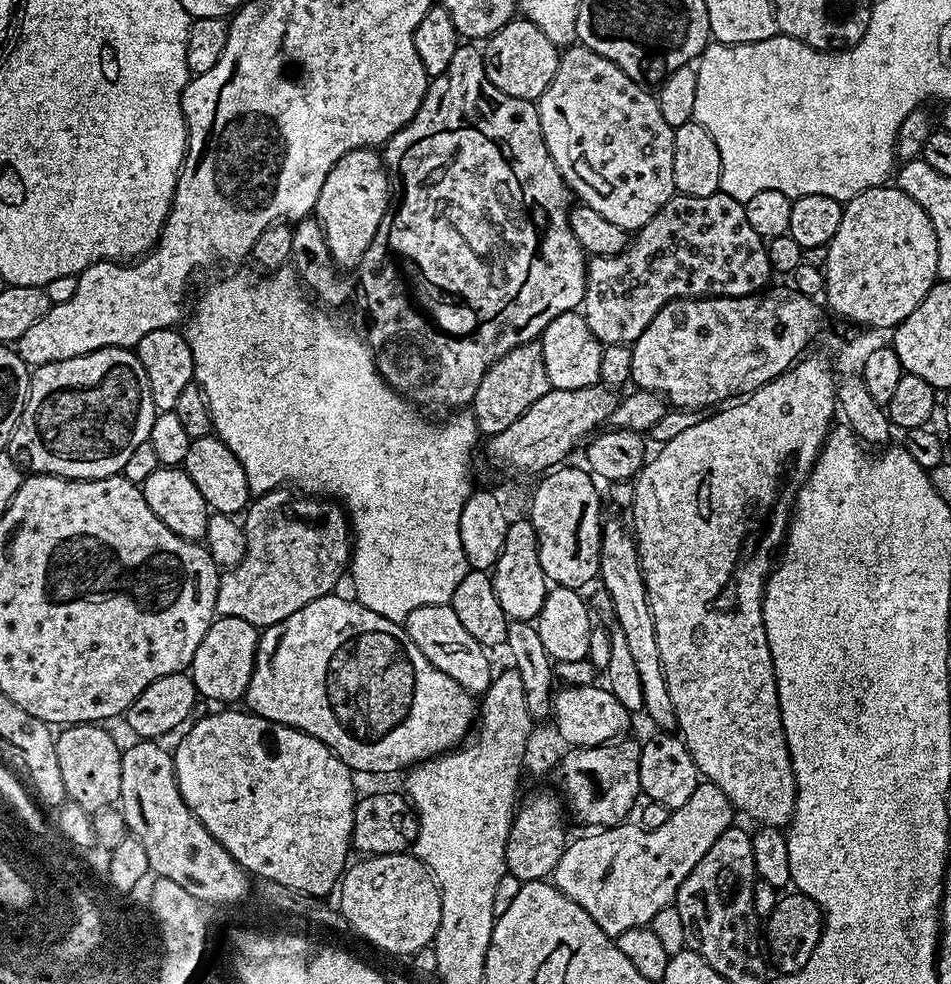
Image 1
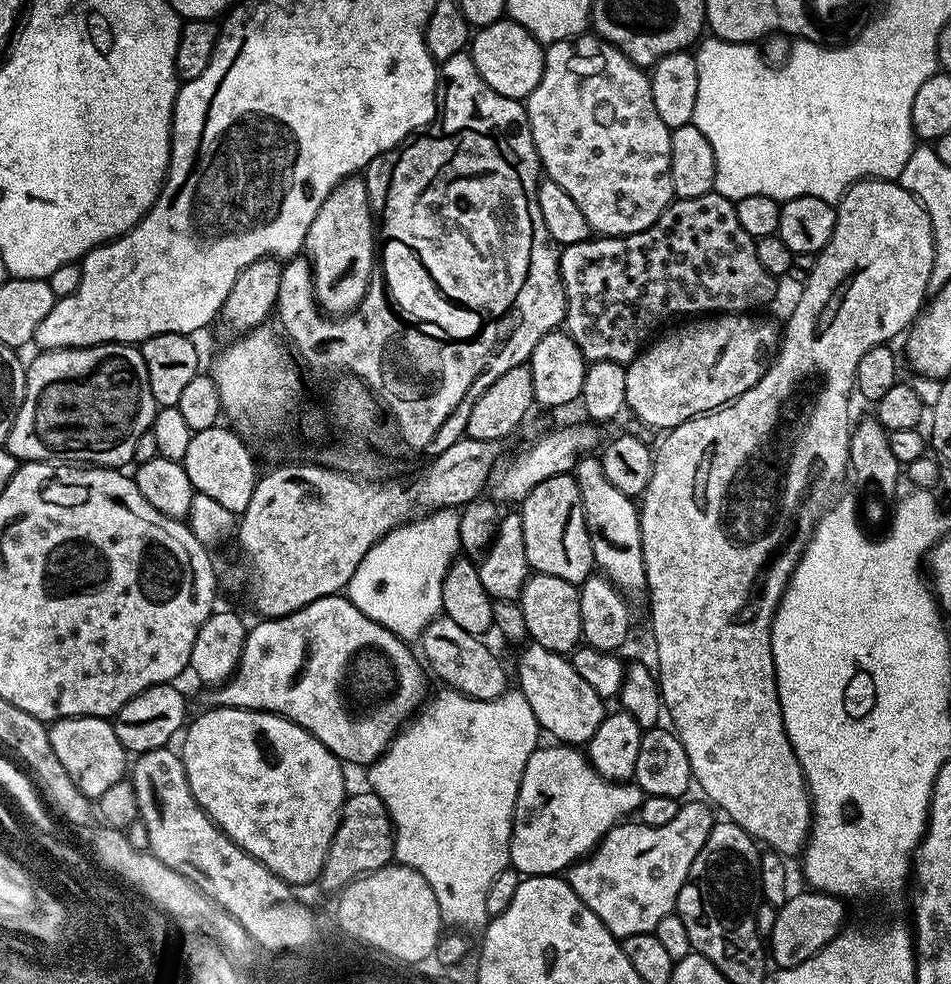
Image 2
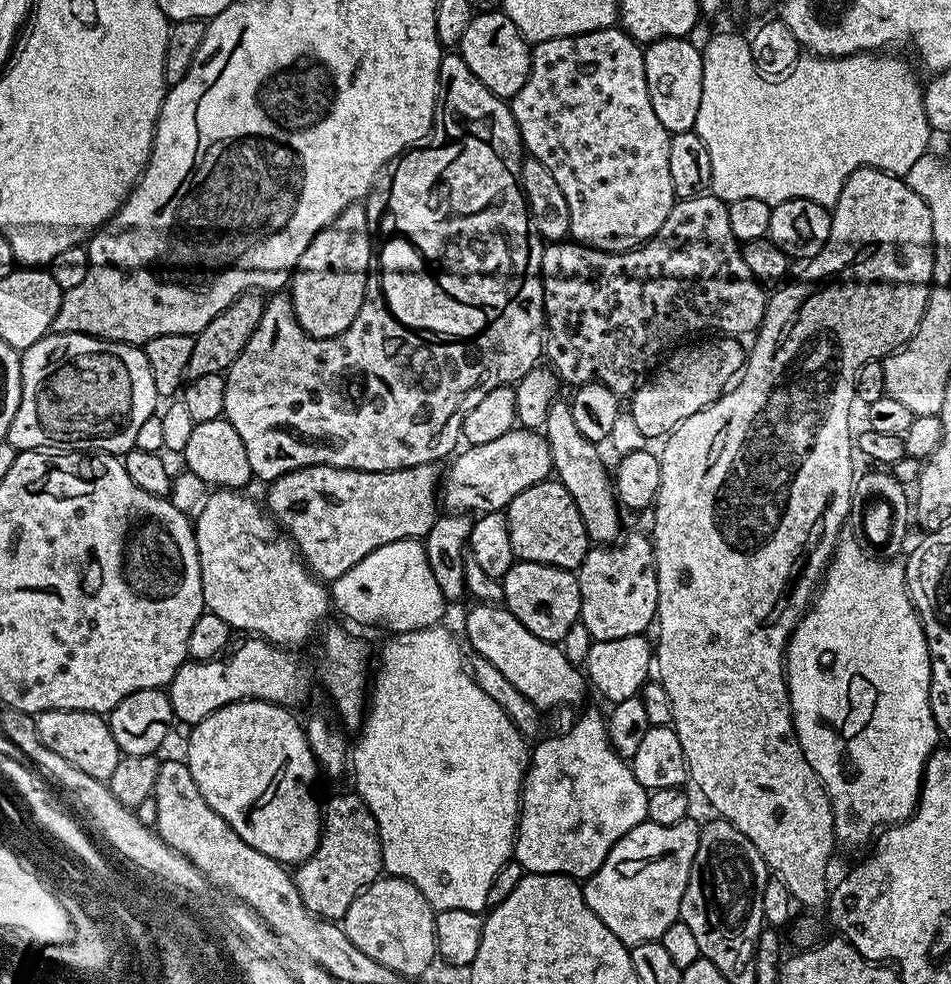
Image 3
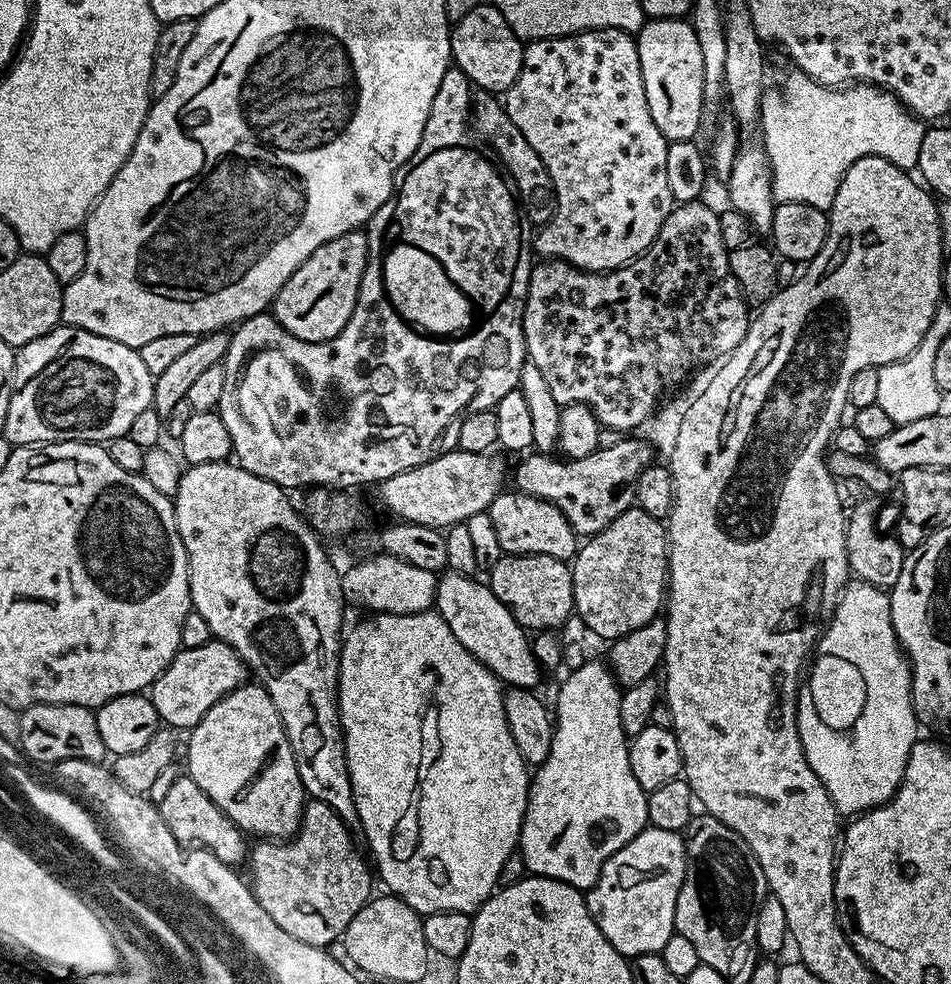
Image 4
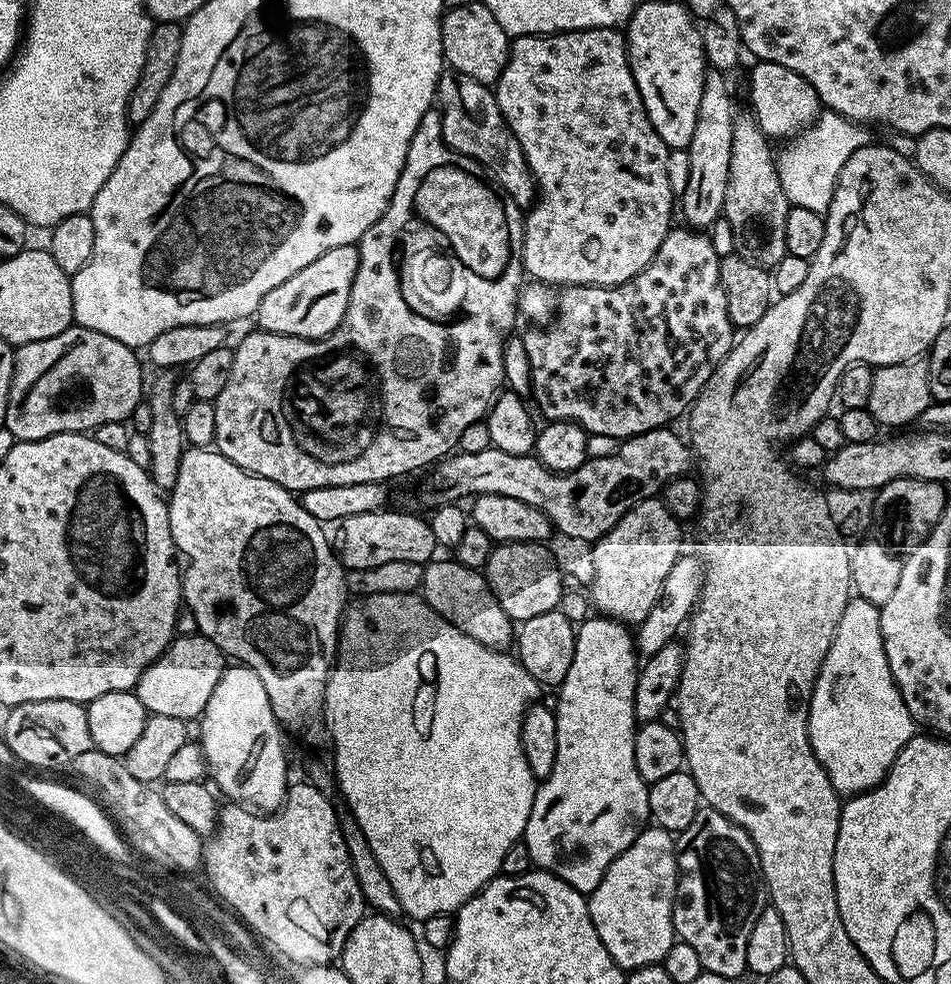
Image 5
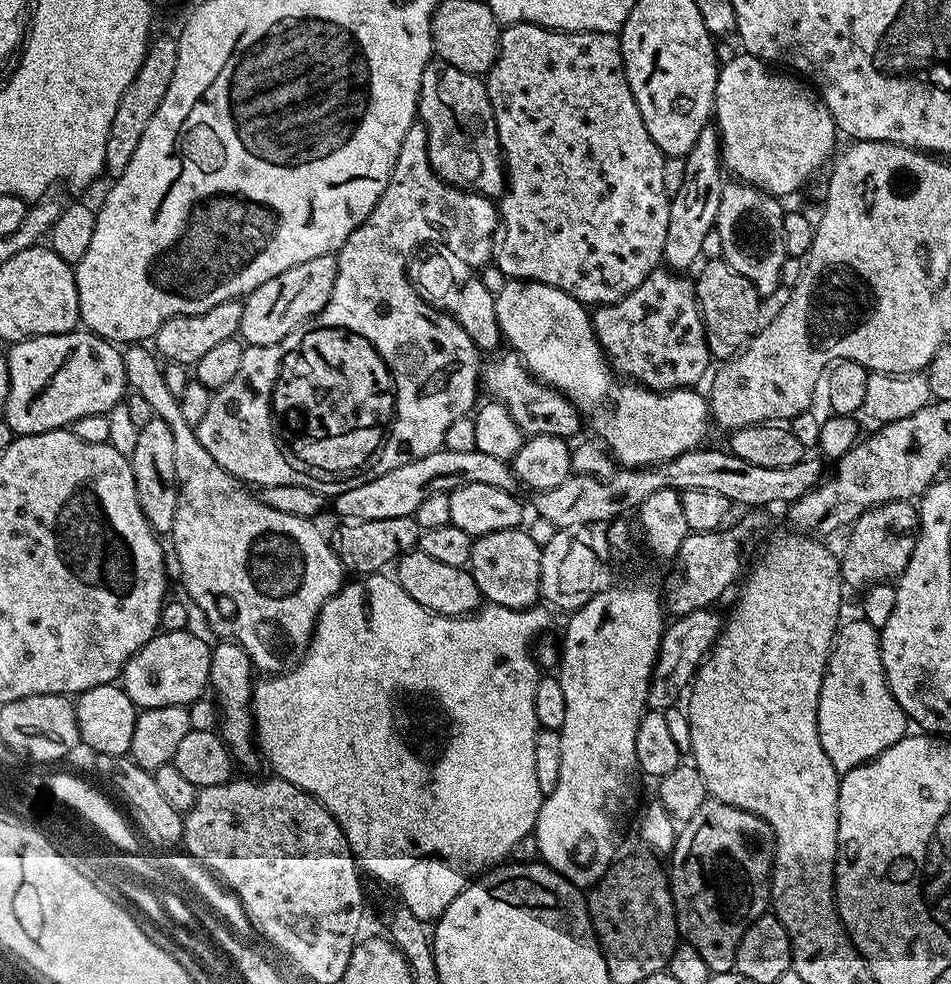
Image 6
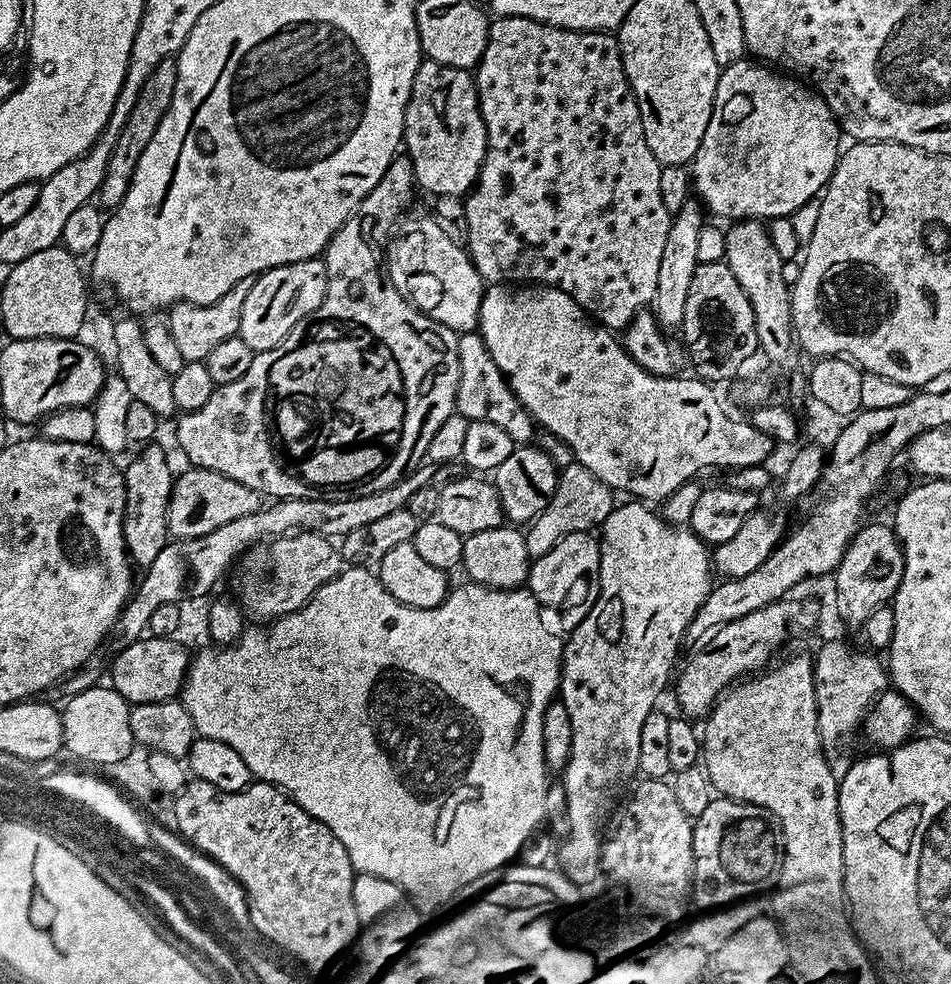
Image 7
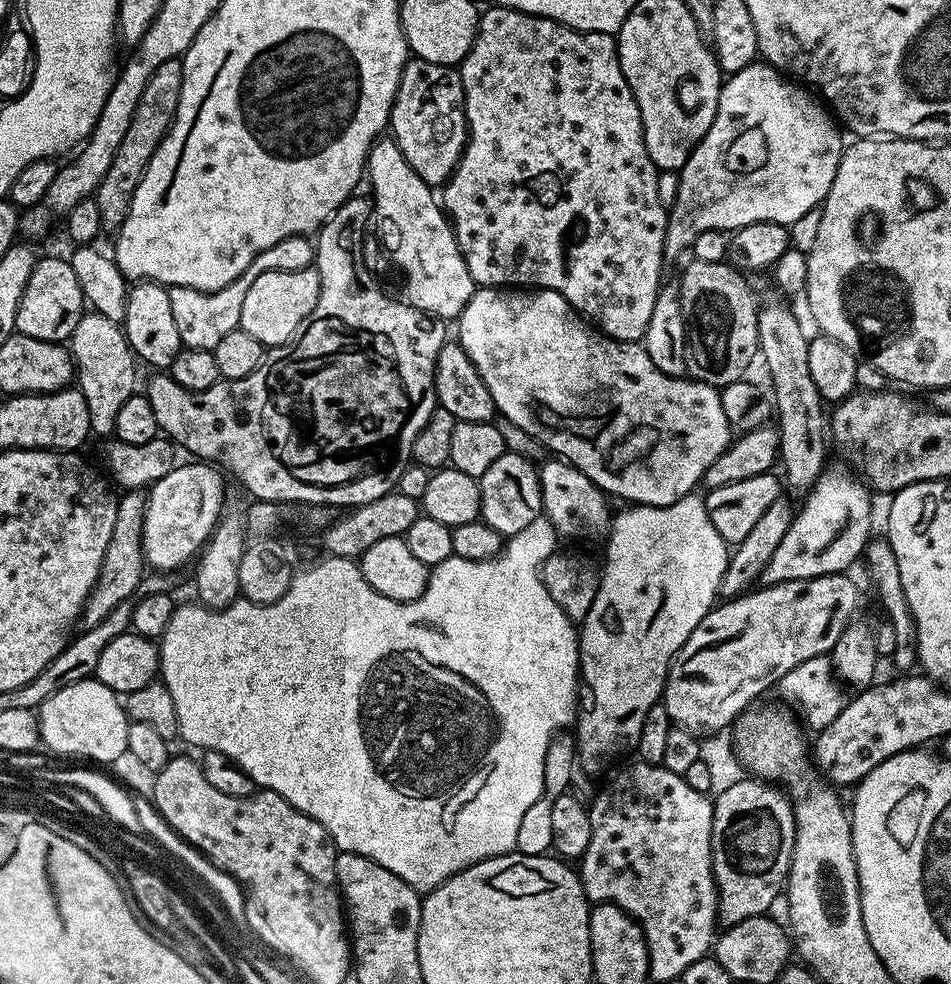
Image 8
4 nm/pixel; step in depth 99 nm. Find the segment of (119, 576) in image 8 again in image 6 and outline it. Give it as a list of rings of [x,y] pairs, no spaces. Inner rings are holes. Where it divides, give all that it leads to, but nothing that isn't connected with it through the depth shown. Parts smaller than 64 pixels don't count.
[[[153,416],[146,426],[140,428],[138,442],[130,459],[134,486],[138,490],[138,506],[142,506],[146,522],[157,534],[171,533],[174,514],[178,510],[178,485],[174,470],[174,434],[170,434],[170,426],[166,426],[162,418]]]

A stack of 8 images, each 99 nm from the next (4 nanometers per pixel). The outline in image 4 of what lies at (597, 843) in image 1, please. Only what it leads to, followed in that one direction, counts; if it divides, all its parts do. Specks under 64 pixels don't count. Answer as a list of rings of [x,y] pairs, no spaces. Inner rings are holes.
[[[647,827],[641,830],[622,850],[615,852],[606,861],[600,871],[600,877],[596,880],[593,888],[587,889],[586,899],[588,909],[602,934],[606,934],[606,942],[614,946],[625,958],[660,953],[662,946],[670,942],[670,938],[676,930],[674,922],[674,910],[678,902],[678,894],[682,890],[682,882],[686,874],[686,846],[685,837],[679,832],[670,830],[658,830],[654,827]]]

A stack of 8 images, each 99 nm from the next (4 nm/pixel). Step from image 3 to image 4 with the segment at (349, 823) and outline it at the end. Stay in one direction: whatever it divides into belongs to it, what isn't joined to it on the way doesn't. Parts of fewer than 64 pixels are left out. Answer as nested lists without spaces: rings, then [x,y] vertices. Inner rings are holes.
[[[309,799],[304,805],[300,830],[295,836],[283,842],[256,842],[251,845],[252,893],[256,895],[256,901],[260,903],[262,910],[266,910],[266,914],[270,914],[270,918],[274,918],[274,922],[278,922],[282,930],[286,930],[286,934],[310,946],[328,948],[335,940],[337,943],[343,937],[354,914],[358,914],[358,910],[362,910],[362,906],[368,903],[373,895],[374,872],[369,861],[360,857],[352,836],[353,833],[342,822],[342,818],[338,818],[338,814],[334,814],[334,810],[326,806],[326,802]]]

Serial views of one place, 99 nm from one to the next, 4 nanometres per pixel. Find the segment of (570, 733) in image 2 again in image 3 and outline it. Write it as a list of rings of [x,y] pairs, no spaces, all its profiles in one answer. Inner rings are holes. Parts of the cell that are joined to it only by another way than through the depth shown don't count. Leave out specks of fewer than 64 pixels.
[[[476,604],[469,610],[464,620],[464,632],[473,648],[471,651],[498,666],[506,679],[541,710],[556,708],[559,704],[578,703],[586,689],[583,671],[564,657],[559,643],[530,634],[530,630],[526,630],[512,612],[496,604]]]

